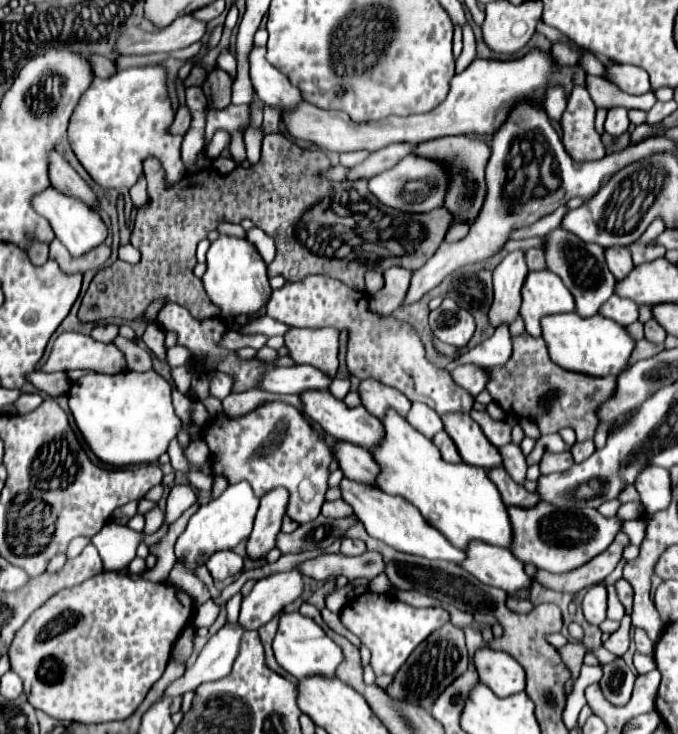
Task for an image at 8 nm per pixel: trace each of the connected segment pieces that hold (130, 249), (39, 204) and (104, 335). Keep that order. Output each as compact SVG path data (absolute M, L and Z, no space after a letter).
M128 244L128 246L120 246L118 256L120 256L120 260L134 264L134 262L138 262L138 260L140 260L140 250L138 250L138 248L134 248L132 244Z
M46 188L46 192L34 196L32 200L34 204L34 210L44 216L50 224L52 224L52 230L56 234L56 238L68 248L68 252L78 258L78 256L84 256L86 252L90 252L92 248L98 248L100 244L104 244L106 236L108 236L108 228L106 224L102 222L102 218L98 216L98 212L90 210L86 204L82 204L80 200L74 200L72 196L66 196L62 192L58 192L56 188Z
M106 324L106 326L96 326L92 332L90 332L90 336L94 338L94 340L98 340L98 342L104 342L104 344L110 344L116 336L118 336L118 326L114 326L114 324Z

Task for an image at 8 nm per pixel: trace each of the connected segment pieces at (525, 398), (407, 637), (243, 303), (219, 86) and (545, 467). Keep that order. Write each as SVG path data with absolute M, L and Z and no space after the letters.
M522 332L512 338L512 356L502 366L482 368L488 374L486 390L492 400L512 418L526 418L538 424L540 434L554 434L562 428L574 428L578 442L592 438L598 426L594 408L614 392L614 376L594 378L578 372L570 372L554 364L548 356L546 342Z
M366 592L354 598L354 604L346 604L340 612L344 626L354 632L362 644L366 644L372 652L372 668L376 676L396 674L402 664L408 660L412 650L430 636L430 632L438 630L444 622L448 622L448 612L442 608L412 608L390 594L374 594Z
M220 234L218 240L210 244L210 250L206 254L208 258L208 270L202 278L202 284L210 296L210 300L220 306L222 316L232 322L236 314L254 314L258 312L270 298L272 290L266 276L266 262L250 244L246 238Z
M212 68L208 74L208 80L204 84L204 94L208 98L208 106L226 108L230 104L230 86L232 86L230 74L220 68Z
M568 450L562 452L562 454L546 454L544 460L540 460L540 472L544 476L552 474L552 472L564 472L572 464L574 464L574 458L572 458L572 454Z

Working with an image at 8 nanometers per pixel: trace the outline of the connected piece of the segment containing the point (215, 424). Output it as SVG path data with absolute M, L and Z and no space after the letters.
M270 402L242 418L212 420L204 430L204 440L210 446L212 466L218 474L224 474L230 484L248 480L260 496L270 488L284 486L290 492L286 514L298 524L312 522L326 500L330 464L334 454L324 444L322 436L310 428L306 418L288 404Z

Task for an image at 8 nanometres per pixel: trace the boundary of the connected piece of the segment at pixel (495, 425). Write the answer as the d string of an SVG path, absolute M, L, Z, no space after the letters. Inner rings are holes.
M470 410L470 416L472 420L476 420L482 428L482 432L486 434L486 438L496 446L504 446L510 442L510 426L506 422L498 422L498 420L492 420L488 416L486 410Z

